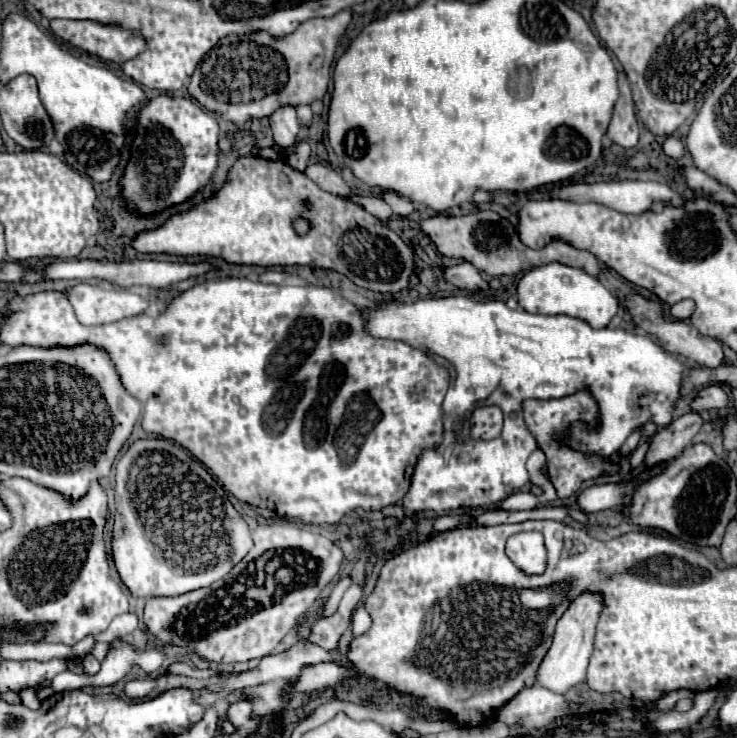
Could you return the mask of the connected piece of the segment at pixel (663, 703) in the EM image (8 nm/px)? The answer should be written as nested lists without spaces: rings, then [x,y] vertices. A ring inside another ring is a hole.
[[[685,689],[671,691],[671,693],[667,693],[665,697],[661,697],[657,703],[653,703],[653,707],[655,707],[657,711],[667,711],[667,709],[675,707],[675,703],[677,703],[679,699],[693,699],[693,697],[695,697],[695,693],[691,693],[691,691],[685,691]]]

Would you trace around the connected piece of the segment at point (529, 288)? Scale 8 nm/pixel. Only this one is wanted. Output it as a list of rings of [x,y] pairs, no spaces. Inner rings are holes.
[[[547,263],[531,269],[517,285],[519,305],[529,313],[541,315],[571,315],[587,321],[593,329],[603,329],[609,325],[619,305],[611,291],[595,277],[575,267],[555,267],[557,263]]]

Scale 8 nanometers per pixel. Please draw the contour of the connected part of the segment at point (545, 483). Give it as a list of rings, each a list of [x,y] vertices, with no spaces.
[[[541,449],[531,453],[531,457],[527,461],[527,469],[529,469],[529,475],[531,475],[531,483],[537,485],[543,491],[541,499],[545,499],[545,503],[555,501],[557,493],[555,493],[555,487],[553,487],[549,475],[547,475],[547,459],[545,459],[545,453]]]

